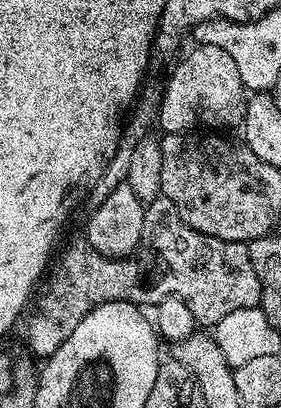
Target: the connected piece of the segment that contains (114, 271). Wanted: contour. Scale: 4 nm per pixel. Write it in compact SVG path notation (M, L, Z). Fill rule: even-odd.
M163 193L153 201L147 204L144 208L144 216L142 217L142 233L140 240L136 245L135 251L127 257L119 259L109 259L108 256L98 253L98 249L94 249L87 241L80 241L80 243L72 243L64 252L55 256L54 262L51 264L50 270L47 272L46 278L43 280L42 289L44 285L44 292L40 295L40 307L36 307L32 312L27 312L24 323L24 339L28 342L28 347L36 355L47 357L53 355L58 349L58 345L62 345L62 341L66 341L66 337L70 337L70 333L74 333L74 328L77 327L78 321L82 321L82 317L86 317L86 313L90 313L98 305L106 305L110 301L122 301L123 303L135 303L137 305L155 305L158 301L162 301L166 297L176 295L180 299L186 301L186 305L190 305L190 313L194 313L197 324L215 325L222 321L222 317L226 314L232 313L238 309L246 309L247 307L259 308L260 306L260 282L258 281L258 273L254 273L254 265L250 265L250 253L248 252L247 243L239 243L238 241L222 241L218 237L210 237L206 233L198 233L194 229L190 229L190 225L186 225L180 220L180 212L177 211L174 201L170 201Z

